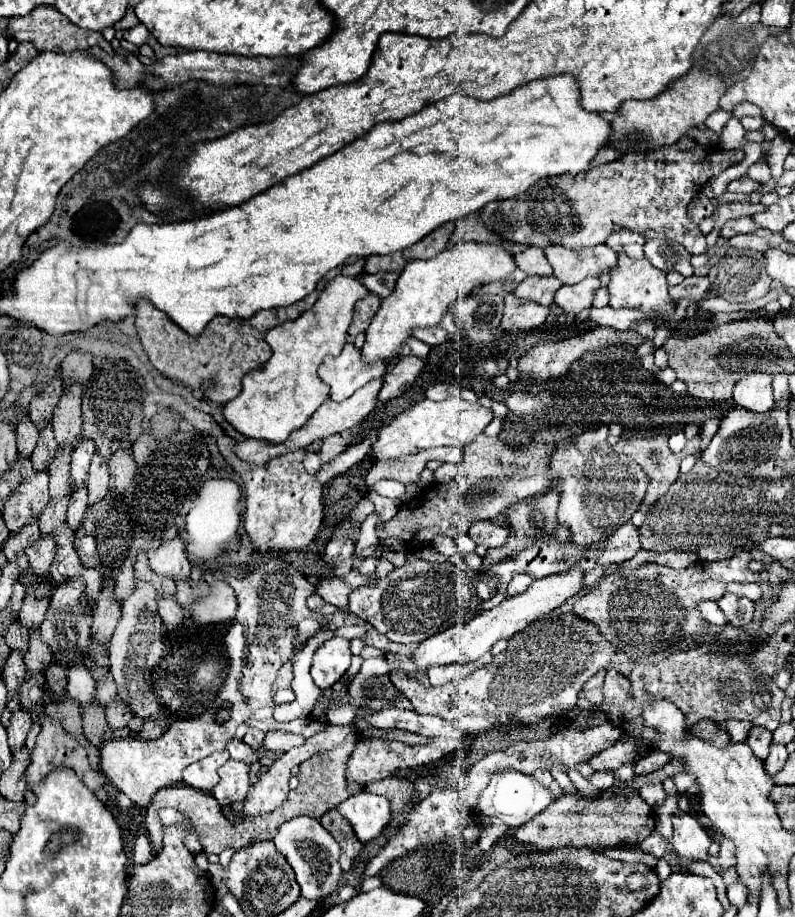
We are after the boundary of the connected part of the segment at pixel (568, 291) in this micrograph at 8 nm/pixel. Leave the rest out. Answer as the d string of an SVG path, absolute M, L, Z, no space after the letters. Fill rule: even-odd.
M590 276L590 278L584 278L582 282L578 284L572 284L572 286L562 286L558 292L556 292L556 298L554 302L568 314L578 314L582 312L584 308L590 308L592 306L592 300L594 300L594 294L596 290L600 288L600 278L598 276Z

